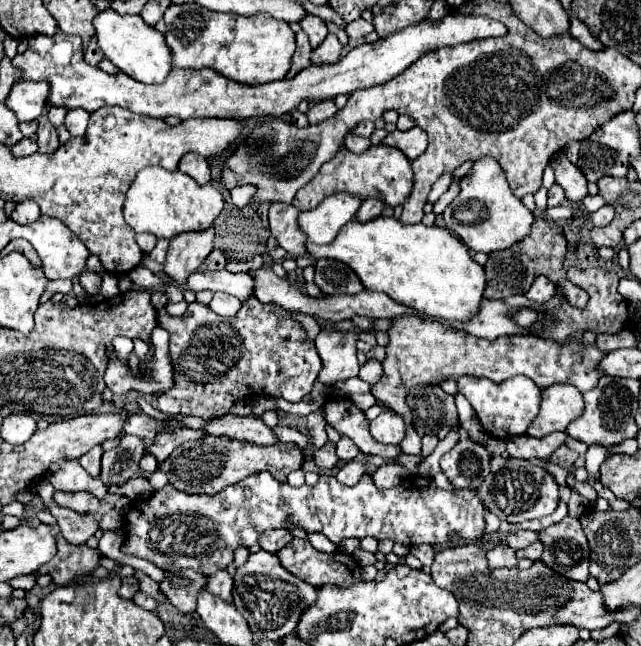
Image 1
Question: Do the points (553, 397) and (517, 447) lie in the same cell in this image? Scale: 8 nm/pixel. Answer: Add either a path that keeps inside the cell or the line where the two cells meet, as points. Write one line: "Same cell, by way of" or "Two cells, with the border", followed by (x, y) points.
Two cells, with the border (527, 433), (530, 436), (536, 438), (543, 438), (544, 436), (553, 434), (557, 431), (566, 431)

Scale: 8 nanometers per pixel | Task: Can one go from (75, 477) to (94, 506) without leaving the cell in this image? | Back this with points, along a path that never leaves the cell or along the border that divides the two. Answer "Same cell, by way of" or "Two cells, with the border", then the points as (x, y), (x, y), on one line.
Two cells, with the border (56, 491), (61, 493), (88, 491), (92, 494), (95, 494), (100, 499)

